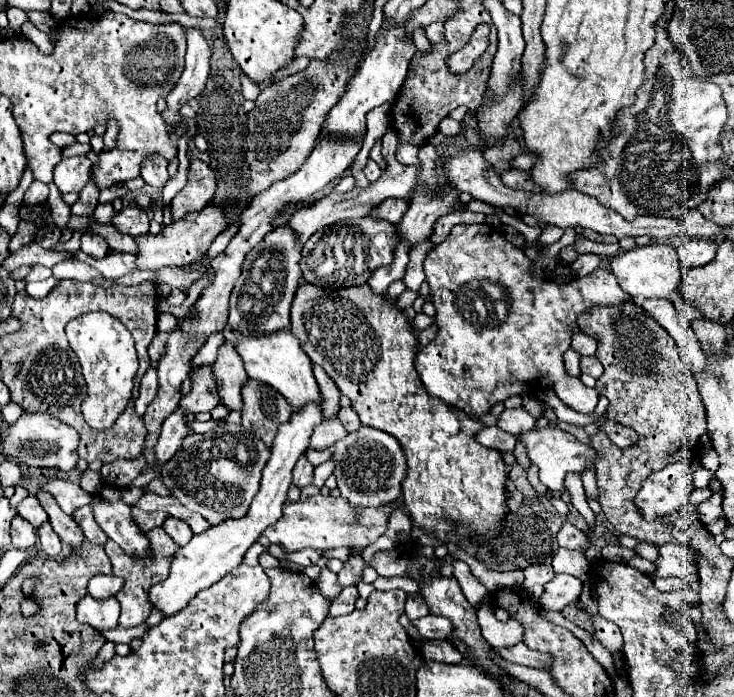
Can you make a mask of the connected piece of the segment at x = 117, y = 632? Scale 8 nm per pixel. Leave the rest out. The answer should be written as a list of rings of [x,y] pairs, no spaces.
[[[141,624],[137,628],[121,628],[121,626],[117,626],[115,630],[103,630],[103,636],[105,636],[105,640],[115,642],[115,644],[119,644],[119,642],[129,644],[133,638],[141,638],[145,632],[147,632],[145,624]]]

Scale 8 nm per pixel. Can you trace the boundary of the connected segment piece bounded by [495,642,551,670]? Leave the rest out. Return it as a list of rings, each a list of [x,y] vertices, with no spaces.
[[[523,642],[511,646],[511,648],[495,648],[495,652],[513,664],[523,664],[523,666],[533,666],[533,668],[541,668],[545,670],[551,664],[551,656],[549,654],[541,654],[535,650],[529,650]]]

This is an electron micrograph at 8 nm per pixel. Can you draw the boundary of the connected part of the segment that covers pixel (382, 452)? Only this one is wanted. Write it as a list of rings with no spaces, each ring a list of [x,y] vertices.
[[[361,426],[357,434],[349,434],[331,446],[335,456],[335,476],[341,496],[357,508],[385,506],[401,496],[401,480],[405,478],[405,452],[399,440],[387,432]]]

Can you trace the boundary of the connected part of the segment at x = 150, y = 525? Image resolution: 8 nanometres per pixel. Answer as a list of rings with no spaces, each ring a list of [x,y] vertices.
[[[133,508],[133,518],[139,524],[139,528],[147,532],[157,526],[163,526],[163,522],[165,522],[165,518],[169,518],[169,514],[167,512],[143,512],[139,508]]]

